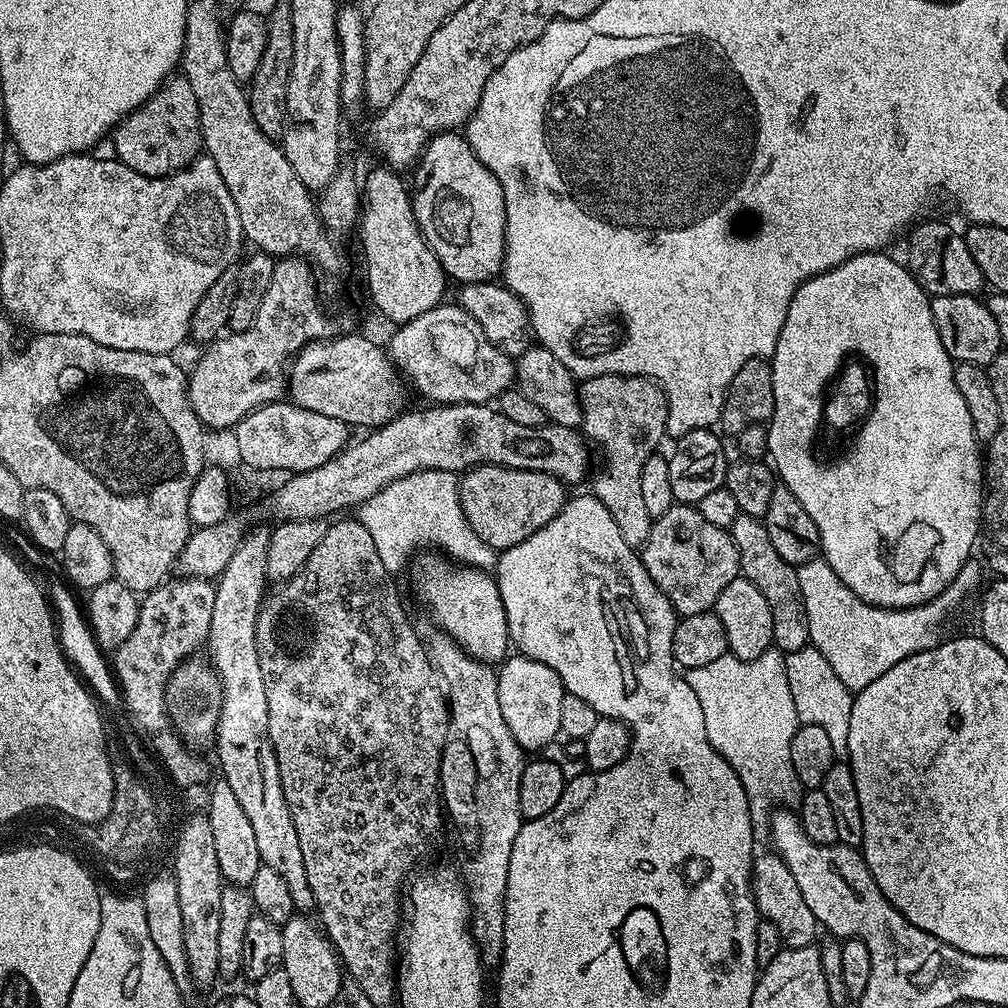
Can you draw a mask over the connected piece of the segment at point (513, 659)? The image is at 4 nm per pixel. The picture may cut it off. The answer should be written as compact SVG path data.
M512 654L499 665L498 702L502 709L502 718L510 726L510 734L524 748L525 753L539 753L547 744L553 743L561 735L562 698L565 696L564 683L550 666L534 662L534 658Z

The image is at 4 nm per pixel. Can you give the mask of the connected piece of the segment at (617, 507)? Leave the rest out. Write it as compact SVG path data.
M599 376L598 378L590 378L583 381L582 387L579 389L580 393L580 409L582 410L582 418L580 419L580 428L583 435L587 437L593 445L600 447L600 452L604 455L604 472L600 472L596 477L593 475L592 488L590 488L591 495L598 498L598 502L602 502L602 506L606 506L606 510L610 510L610 518L614 518L614 522L618 525L618 530L622 530L622 538L626 538L626 542L632 548L637 550L643 549L646 538L652 529L653 517L650 510L646 510L646 505L642 498L642 462L646 462L646 458L650 458L657 451L656 448L660 444L660 439L665 439L668 430L668 399L666 394L660 388L660 385L654 380L649 380L646 376Z

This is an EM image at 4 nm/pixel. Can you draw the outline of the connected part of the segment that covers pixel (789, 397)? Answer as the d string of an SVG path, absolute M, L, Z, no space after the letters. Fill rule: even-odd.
M881 250L879 252L860 252L854 258L850 258L846 262L842 262L838 267L832 268L828 272L823 272L817 276L812 276L807 280L805 284L800 284L796 288L794 298L790 302L790 306L786 310L786 322L782 326L782 334L778 334L778 342L776 343L776 349L774 354L770 358L772 366L772 381L774 382L774 410L772 411L771 420L767 421L766 427L768 429L769 446L768 456L770 457L770 464L773 469L778 473L779 483L784 484L790 490L790 494L794 494L794 498L798 498L798 502L802 502L802 506L806 510L806 514L810 514L810 518L814 518L814 526L818 526L818 534L820 535L820 551L822 558L828 565L834 570L834 574L838 574L838 578L842 578L842 582L846 582L846 586L850 586L850 590L854 590L854 594L858 594L858 598L862 602L870 602L874 606L879 608L913 608L919 604L924 604L927 600L933 600L934 597L939 594L944 587L951 582L958 574L958 570L962 570L964 563L970 559L973 555L972 547L977 547L978 541L982 536L982 509L984 506L984 466L982 463L982 452L978 447L978 441L974 434L974 426L965 422L966 413L964 411L963 404L960 403L962 398L961 392L958 390L958 386L954 386L954 361L952 357L946 354L946 346L942 346L942 338L938 338L938 326L934 326L934 314L932 313L932 302L927 292L921 284L916 281L916 277L908 271L907 267L903 263L900 264L892 256L887 256L887 251ZM847 352L861 352L866 359L872 363L870 365L871 371L876 371L876 378L874 374L874 399L871 401L871 411L868 416L859 425L858 431L860 433L856 436L856 441L848 448L848 453L845 456L837 458L833 464L823 464L818 457L812 453L812 443L816 440L816 435L820 432L820 426L822 427L822 413L824 410L826 389L829 387L830 381L841 371L842 365L845 363L846 358L844 355Z

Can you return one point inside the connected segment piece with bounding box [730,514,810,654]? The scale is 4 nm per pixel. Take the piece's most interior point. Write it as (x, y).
(759, 563)

